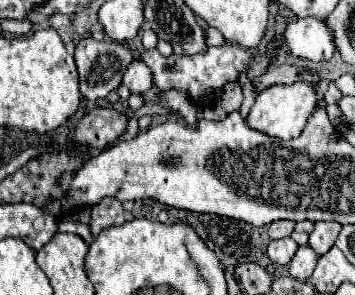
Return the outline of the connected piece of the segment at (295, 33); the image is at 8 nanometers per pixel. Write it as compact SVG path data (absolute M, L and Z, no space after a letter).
M305 17L287 25L285 43L291 55L307 61L329 61L335 49L335 37L325 19Z

